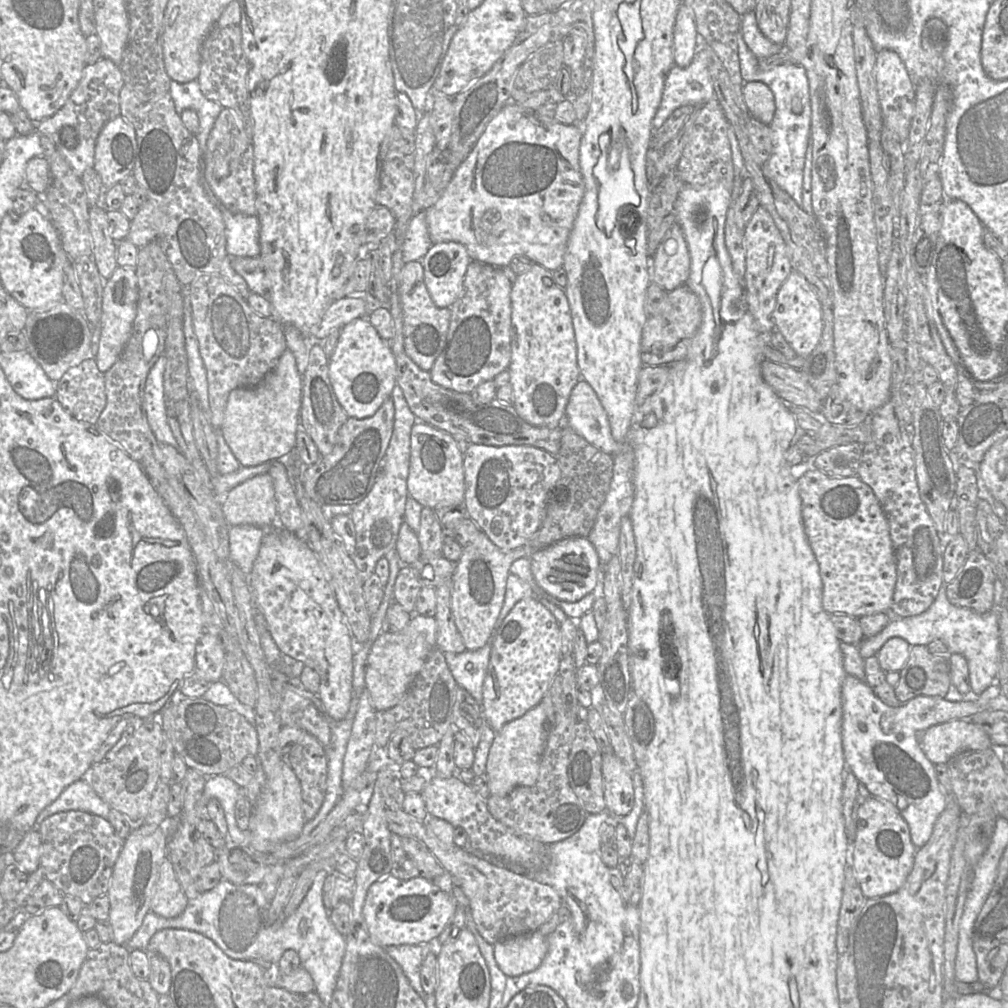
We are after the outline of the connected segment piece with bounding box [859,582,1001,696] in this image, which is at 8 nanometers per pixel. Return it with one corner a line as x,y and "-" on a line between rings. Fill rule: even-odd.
942,583
936,599
923,613
905,618
891,618
880,633
863,639
859,644
860,654
863,659
876,656
885,642
892,637
901,637
911,646
927,646
931,641
939,639
947,645
948,654
959,653
966,658
969,667
970,694
978,696
997,681
1001,659
999,614
996,609
979,614
971,609
952,604
947,598
947,584

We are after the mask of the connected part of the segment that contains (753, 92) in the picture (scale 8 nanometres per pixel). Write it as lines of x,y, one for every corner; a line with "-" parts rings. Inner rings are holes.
759,81
745,82
743,98
752,116
769,124
775,113
775,99
770,88

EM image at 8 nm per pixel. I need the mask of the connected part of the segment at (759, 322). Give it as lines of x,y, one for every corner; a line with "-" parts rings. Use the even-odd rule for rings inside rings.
759,207
747,222
744,244
746,250
744,287
748,311
762,334
769,335
775,330
773,310
777,293
792,271
792,266
786,244
771,215
763,207

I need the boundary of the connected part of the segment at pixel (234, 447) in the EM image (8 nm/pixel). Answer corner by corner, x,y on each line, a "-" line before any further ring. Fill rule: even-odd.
286,349
276,367
257,386
236,388
230,393
221,432
241,466
278,460
295,449
302,378
293,353

